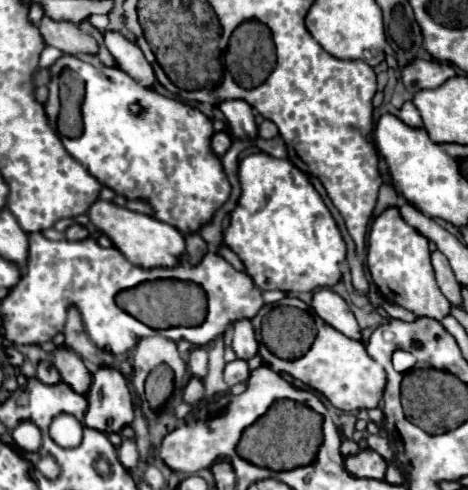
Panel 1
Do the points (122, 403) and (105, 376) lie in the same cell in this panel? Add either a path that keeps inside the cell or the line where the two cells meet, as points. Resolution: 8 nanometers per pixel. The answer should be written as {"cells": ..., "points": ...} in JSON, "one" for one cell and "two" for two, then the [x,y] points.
{"cells":"one","points":[[112,392]]}

